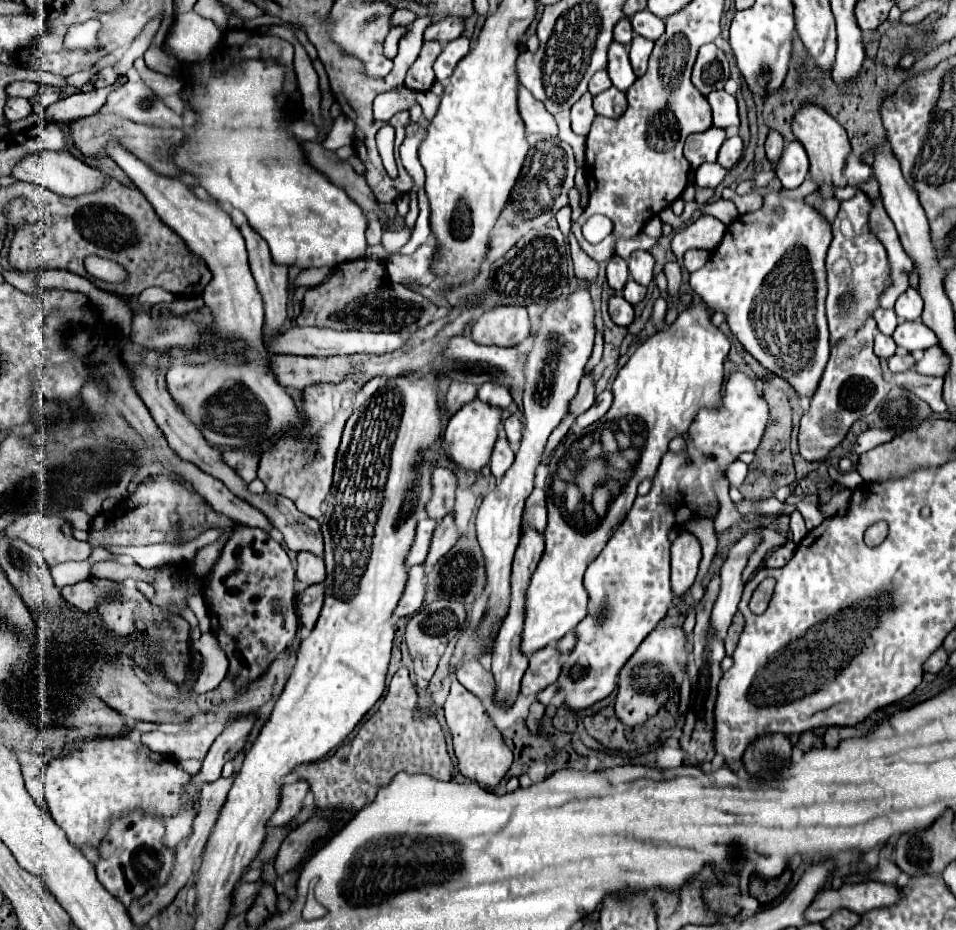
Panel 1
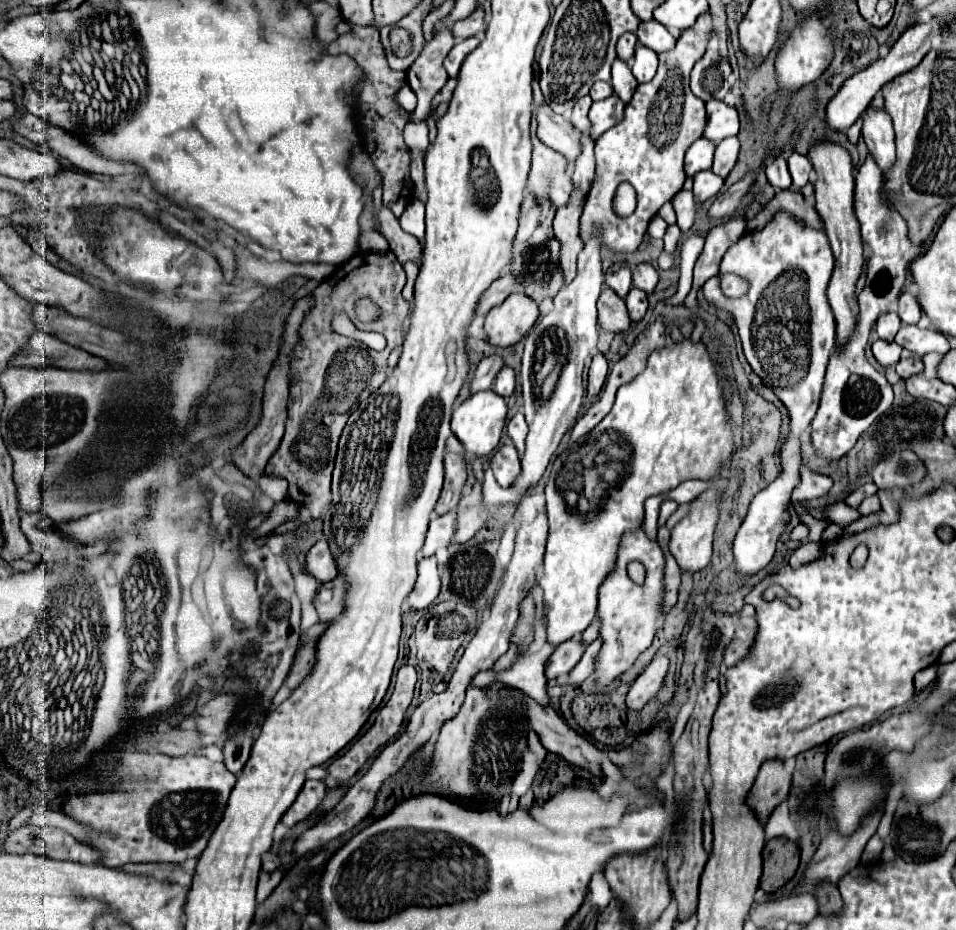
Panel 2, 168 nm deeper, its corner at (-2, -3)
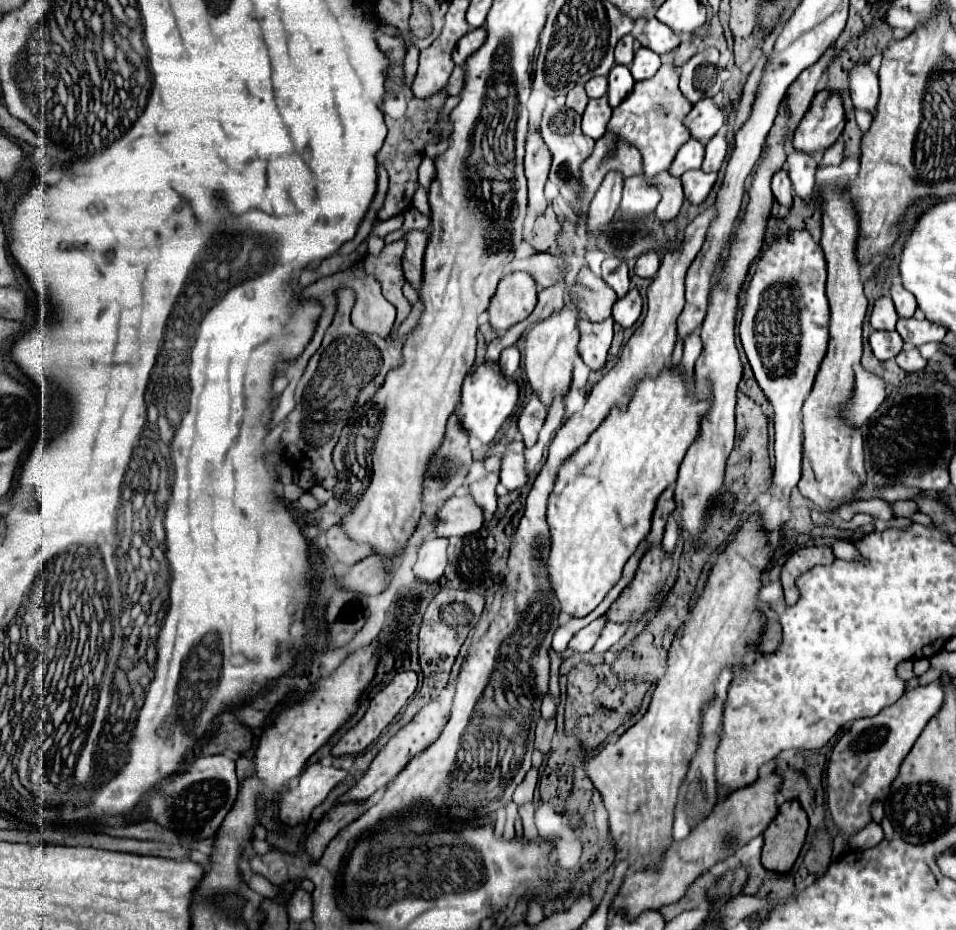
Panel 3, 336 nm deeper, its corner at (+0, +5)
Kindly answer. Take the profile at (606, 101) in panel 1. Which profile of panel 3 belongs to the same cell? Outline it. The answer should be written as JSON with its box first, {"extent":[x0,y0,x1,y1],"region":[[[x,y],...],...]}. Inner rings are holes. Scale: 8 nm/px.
{"extent":[582,96,612,140],"region":[[[606,96],[590,100],[582,114],[582,132],[594,140],[602,138],[610,122],[610,116],[612,116],[612,110],[608,108]]]}

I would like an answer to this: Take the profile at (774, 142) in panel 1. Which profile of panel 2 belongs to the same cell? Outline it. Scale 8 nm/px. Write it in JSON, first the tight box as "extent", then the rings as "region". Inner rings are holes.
{"extent":[766,154,792,190],"region":[[[776,154],[776,156],[770,158],[770,164],[766,164],[766,178],[778,190],[790,188],[792,178],[790,178],[790,172],[788,172],[786,158],[782,154]]]}

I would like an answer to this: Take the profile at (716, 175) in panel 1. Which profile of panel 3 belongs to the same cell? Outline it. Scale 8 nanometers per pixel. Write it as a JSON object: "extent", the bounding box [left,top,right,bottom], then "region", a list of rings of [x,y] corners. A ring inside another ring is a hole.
{"extent":[682,170,716,206],"region":[[[690,170],[686,174],[682,174],[682,186],[684,186],[684,196],[690,200],[690,204],[698,206],[706,200],[708,192],[712,190],[716,182],[716,174],[710,172],[702,172],[702,170]]]}

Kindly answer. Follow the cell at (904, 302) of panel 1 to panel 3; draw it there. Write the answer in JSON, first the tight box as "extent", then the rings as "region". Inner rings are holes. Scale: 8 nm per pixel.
{"extent":[890,280,916,318],"region":[[[896,280],[892,282],[890,286],[890,294],[892,294],[892,300],[896,304],[896,312],[900,318],[912,318],[914,316],[914,310],[916,310],[916,300],[914,296],[902,288],[902,284]]]}

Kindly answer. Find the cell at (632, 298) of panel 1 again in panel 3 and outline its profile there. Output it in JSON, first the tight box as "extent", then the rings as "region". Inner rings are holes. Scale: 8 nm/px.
{"extent":[612,288,642,328],"region":[[[630,288],[630,292],[624,298],[620,298],[612,308],[612,316],[622,328],[630,328],[640,318],[640,312],[642,312],[642,298],[636,288]]]}

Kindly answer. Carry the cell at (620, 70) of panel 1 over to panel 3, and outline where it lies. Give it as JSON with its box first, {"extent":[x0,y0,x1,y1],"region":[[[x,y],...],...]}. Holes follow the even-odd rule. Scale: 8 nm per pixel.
{"extent":[608,66,634,108],"region":[[[614,66],[608,74],[608,104],[610,108],[616,108],[630,92],[634,86],[634,78],[626,66]]]}

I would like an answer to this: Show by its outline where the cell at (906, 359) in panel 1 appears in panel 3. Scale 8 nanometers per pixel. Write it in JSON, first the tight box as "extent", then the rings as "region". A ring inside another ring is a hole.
{"extent":[896,346,926,372],"region":[[[906,346],[906,348],[896,356],[896,362],[898,362],[898,366],[900,366],[904,372],[920,372],[920,370],[924,370],[924,366],[926,366],[926,360],[920,356],[918,348],[914,348],[914,346]]]}

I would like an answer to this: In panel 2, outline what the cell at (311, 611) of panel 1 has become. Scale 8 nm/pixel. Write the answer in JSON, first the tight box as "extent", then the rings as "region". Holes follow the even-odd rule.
{"extent":[314,576,344,622],"region":[[[336,576],[330,582],[320,584],[314,596],[314,608],[320,622],[332,622],[344,610],[344,576]]]}

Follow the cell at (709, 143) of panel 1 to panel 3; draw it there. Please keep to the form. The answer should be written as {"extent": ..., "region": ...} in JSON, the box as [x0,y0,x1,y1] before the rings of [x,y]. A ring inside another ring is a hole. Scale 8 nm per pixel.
{"extent":[668,138,704,176],"region":[[[690,138],[678,150],[678,154],[676,154],[676,158],[674,158],[674,162],[672,162],[672,166],[670,166],[668,172],[672,176],[682,176],[688,170],[698,170],[702,166],[702,158],[704,158],[704,146],[698,140]]]}

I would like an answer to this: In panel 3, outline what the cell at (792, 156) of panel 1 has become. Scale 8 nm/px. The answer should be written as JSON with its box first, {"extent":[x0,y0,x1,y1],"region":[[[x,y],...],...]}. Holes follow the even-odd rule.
{"extent":[788,152,818,200],"region":[[[790,152],[788,154],[788,172],[790,172],[790,180],[794,184],[794,192],[798,198],[802,200],[810,200],[814,194],[814,184],[816,184],[816,170],[818,170],[818,162],[802,152]]]}

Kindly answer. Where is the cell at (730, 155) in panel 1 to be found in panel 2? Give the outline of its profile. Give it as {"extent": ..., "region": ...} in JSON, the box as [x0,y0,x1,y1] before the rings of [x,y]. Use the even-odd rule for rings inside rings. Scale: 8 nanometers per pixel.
{"extent":[712,136,740,178],"region":[[[736,136],[722,140],[716,148],[716,156],[714,156],[714,166],[712,172],[716,172],[718,176],[726,178],[730,174],[730,170],[734,168],[736,160],[738,160],[738,152],[740,152],[740,140]]]}

